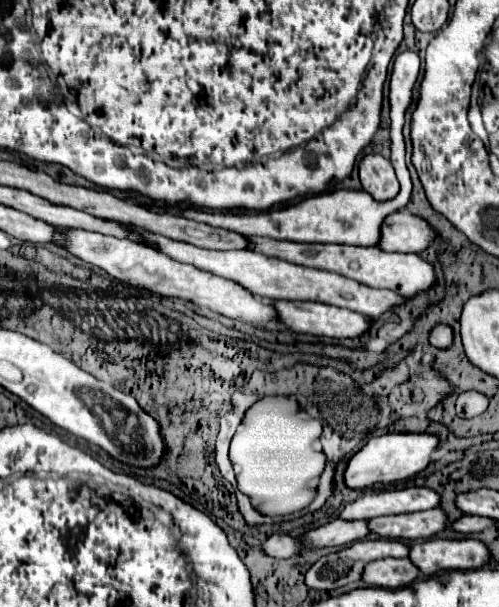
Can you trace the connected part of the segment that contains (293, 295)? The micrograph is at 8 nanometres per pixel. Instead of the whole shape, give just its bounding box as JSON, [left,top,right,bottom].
[138,228,406,320]

